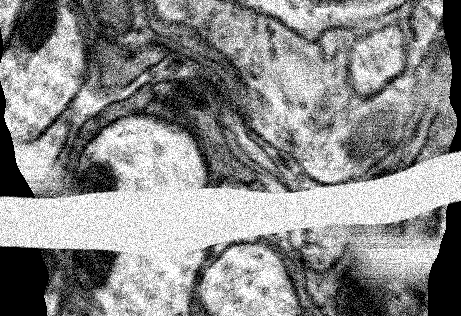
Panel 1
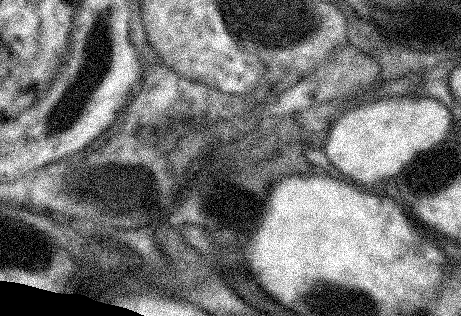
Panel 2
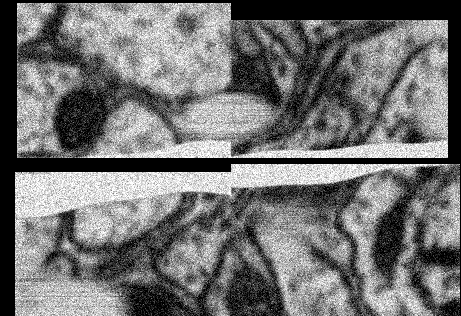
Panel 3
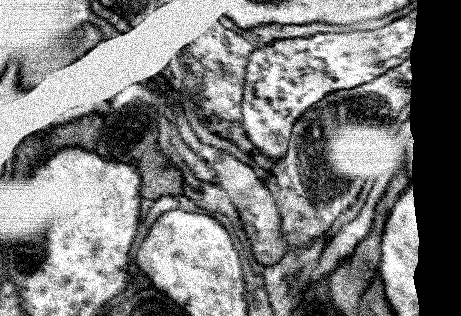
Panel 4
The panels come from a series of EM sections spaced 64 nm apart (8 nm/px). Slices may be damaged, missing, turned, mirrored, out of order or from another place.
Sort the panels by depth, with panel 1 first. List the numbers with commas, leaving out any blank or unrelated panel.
1, 3, 2, 4

